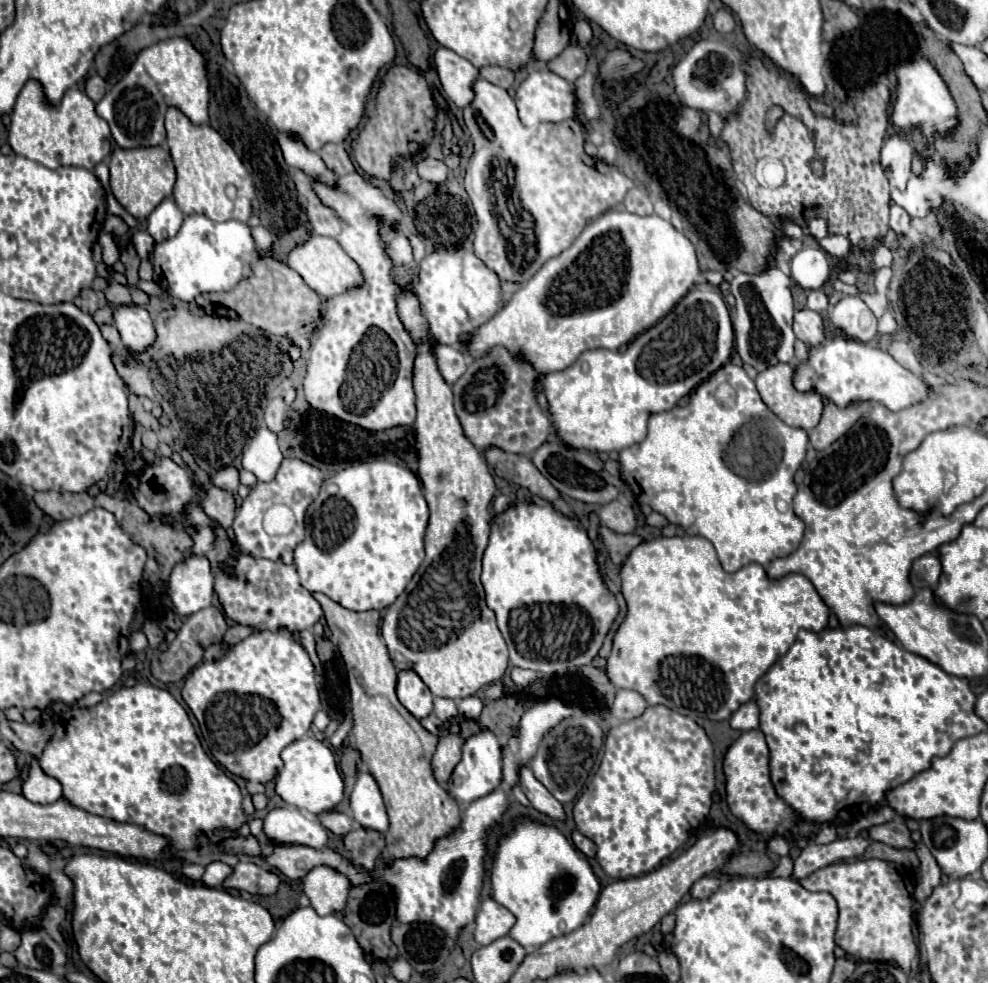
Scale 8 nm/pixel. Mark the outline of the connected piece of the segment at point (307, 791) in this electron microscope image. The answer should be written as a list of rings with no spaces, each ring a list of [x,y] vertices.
[[[306,735],[302,739],[292,741],[288,747],[284,747],[280,757],[284,761],[284,769],[276,779],[276,793],[286,803],[310,815],[318,815],[320,811],[332,811],[342,801],[344,781],[338,771],[334,753],[326,743],[318,741],[314,735]]]

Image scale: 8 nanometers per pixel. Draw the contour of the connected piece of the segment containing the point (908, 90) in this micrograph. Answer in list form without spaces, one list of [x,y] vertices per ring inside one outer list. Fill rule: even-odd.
[[[916,59],[912,63],[900,65],[896,69],[896,77],[898,77],[898,87],[890,119],[894,121],[898,131],[908,133],[912,127],[918,127],[922,131],[922,137],[928,143],[932,143],[936,133],[948,135],[948,131],[958,125],[958,111],[954,99],[946,83],[938,75],[938,71],[932,67],[932,63],[928,63],[928,59]]]

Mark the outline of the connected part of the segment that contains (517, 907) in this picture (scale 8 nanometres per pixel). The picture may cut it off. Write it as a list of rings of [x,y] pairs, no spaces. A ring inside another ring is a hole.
[[[520,819],[510,835],[498,843],[492,863],[492,897],[516,917],[510,937],[522,947],[540,947],[554,937],[582,927],[598,899],[598,879],[586,857],[552,825]]]

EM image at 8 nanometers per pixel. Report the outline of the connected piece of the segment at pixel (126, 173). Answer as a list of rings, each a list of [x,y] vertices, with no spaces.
[[[164,147],[148,149],[114,149],[110,159],[110,191],[116,201],[136,219],[146,221],[154,207],[172,195],[176,181],[170,153]]]

